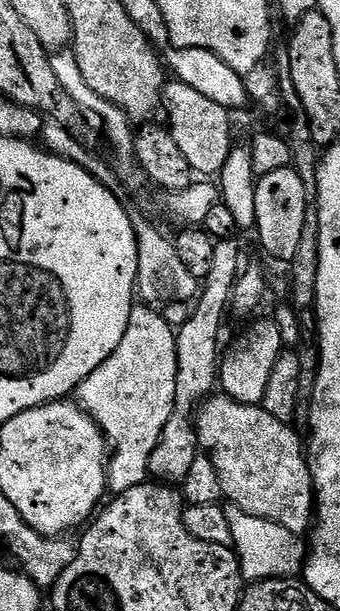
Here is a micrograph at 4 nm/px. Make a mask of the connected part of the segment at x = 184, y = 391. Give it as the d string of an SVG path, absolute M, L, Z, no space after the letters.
M232 237L217 241L214 250L213 268L203 281L197 297L196 310L177 329L175 354L178 357L178 378L175 380L175 406L170 422L163 427L158 446L150 456L149 477L157 483L181 485L194 462L200 455L199 440L195 428L195 414L200 405L213 393L219 379L220 332L224 314L228 312L233 286L239 276L238 254L242 250L239 239Z

